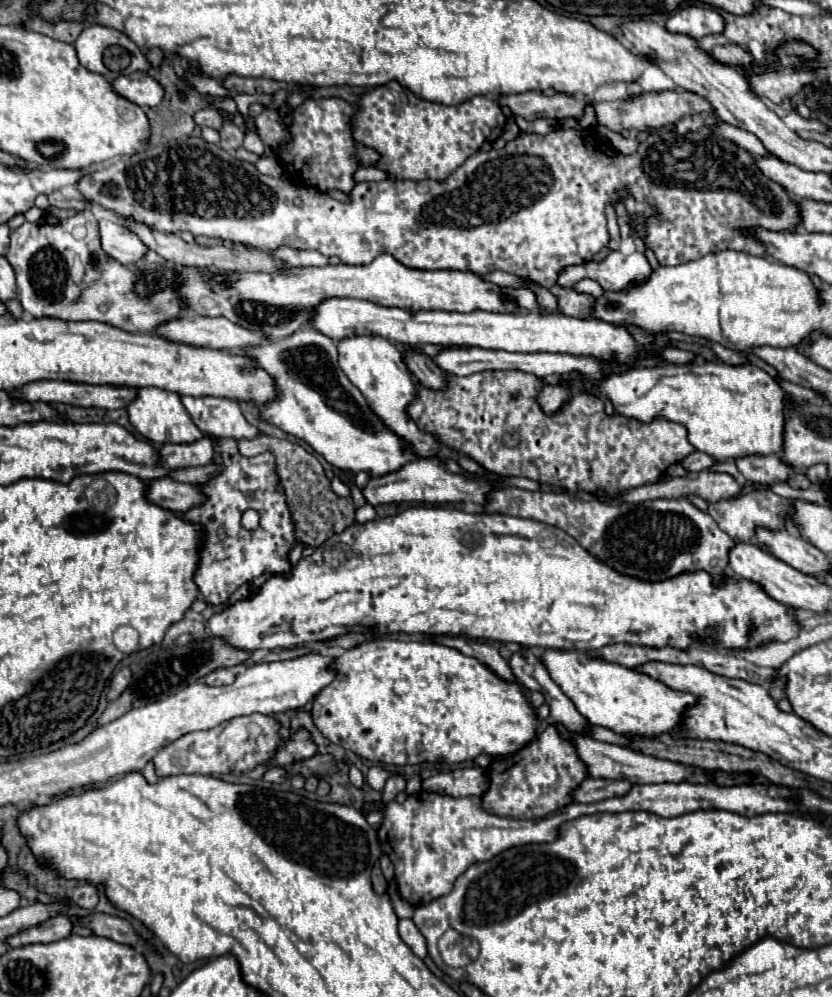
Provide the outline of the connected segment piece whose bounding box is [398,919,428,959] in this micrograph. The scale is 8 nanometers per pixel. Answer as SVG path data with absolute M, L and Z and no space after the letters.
M400 919L398 931L400 931L402 941L404 941L420 959L426 959L426 957L428 957L426 939L424 939L424 935L418 931L418 927L414 925L412 919Z

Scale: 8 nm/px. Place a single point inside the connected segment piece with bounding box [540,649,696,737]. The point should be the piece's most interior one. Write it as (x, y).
(629, 702)

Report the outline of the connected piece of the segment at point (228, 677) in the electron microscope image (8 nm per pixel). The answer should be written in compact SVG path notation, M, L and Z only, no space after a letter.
M216 669L206 677L206 685L230 685L234 683L236 673L232 669Z

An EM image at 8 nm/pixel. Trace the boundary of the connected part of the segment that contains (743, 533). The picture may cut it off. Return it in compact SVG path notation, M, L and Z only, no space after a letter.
M750 491L740 499L710 503L708 513L718 521L718 527L722 531L726 531L730 537L734 537L734 539L752 539L756 525L778 529L780 525L786 523L786 521L782 521L782 501L786 501L786 499L774 495L772 491Z

